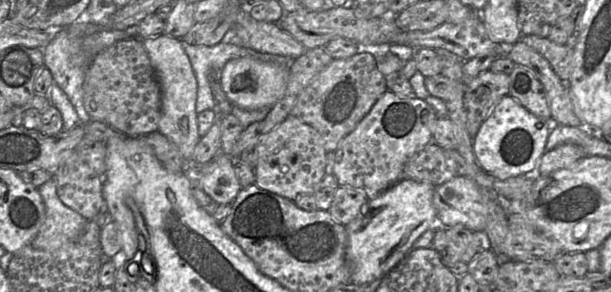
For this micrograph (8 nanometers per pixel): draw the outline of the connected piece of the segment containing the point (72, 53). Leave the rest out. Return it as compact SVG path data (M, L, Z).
M86 25L85 39L80 43L78 37L68 33L68 29L60 30L54 39L42 49L44 67L49 69L54 83L57 84L67 95L73 104L80 122L86 123L91 120L83 104L83 85L86 71L93 57L99 52L111 46L118 40L137 36L137 26L125 30L102 29L96 25Z

